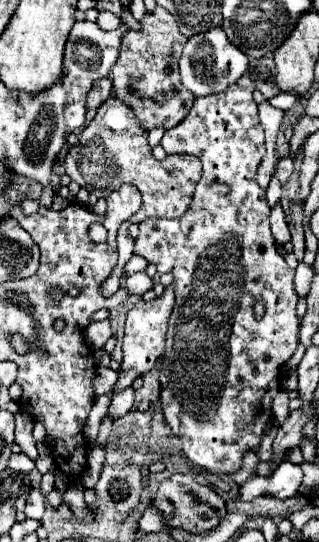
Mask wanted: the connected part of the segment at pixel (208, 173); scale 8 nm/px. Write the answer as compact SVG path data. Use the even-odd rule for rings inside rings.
M244 74L232 88L196 98L188 116L172 130L166 130L162 138L166 154L196 154L204 164L204 176L184 216L140 222L140 234L134 242L134 254L154 264L160 274L170 272L174 276L176 304L170 316L166 352L162 358L160 406L168 426L182 440L186 458L196 468L214 474L236 472L246 452L258 451L264 428L273 417L270 397L272 392L274 396L280 392L280 368L294 354L300 330L294 312L298 302L292 286L294 270L288 268L272 240L266 190L256 184L256 170L266 154L266 146L258 122L258 106L252 98L254 90L254 82ZM258 298L266 304L266 314L260 320L252 316L252 304Z

